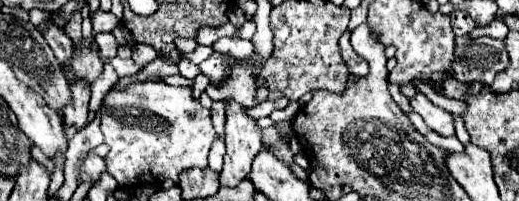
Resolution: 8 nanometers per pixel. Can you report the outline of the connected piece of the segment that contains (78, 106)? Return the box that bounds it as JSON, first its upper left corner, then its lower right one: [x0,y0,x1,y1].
[63,80,89,132]

